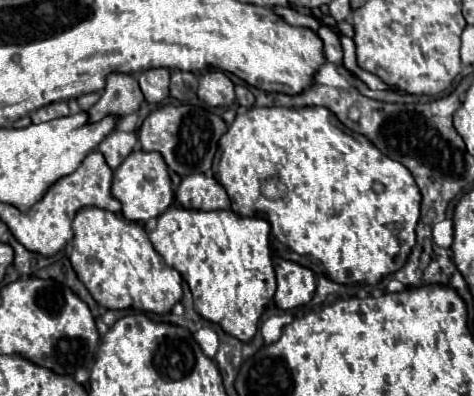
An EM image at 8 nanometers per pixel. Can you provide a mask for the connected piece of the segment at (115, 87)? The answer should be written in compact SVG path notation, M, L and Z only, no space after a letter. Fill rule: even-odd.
M111 73L107 77L107 87L103 89L101 99L87 111L89 123L97 123L103 117L125 117L139 109L143 103L143 93L137 85L137 79L127 73Z

